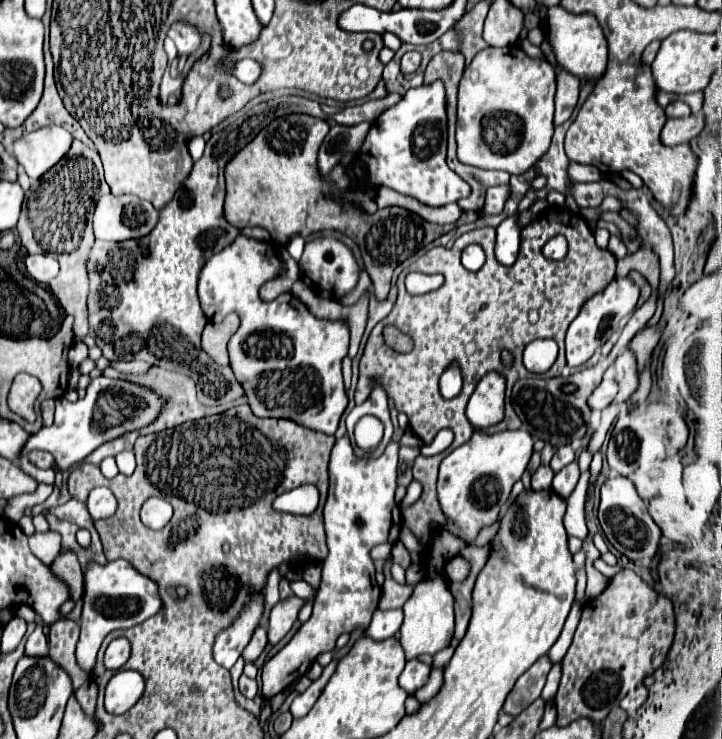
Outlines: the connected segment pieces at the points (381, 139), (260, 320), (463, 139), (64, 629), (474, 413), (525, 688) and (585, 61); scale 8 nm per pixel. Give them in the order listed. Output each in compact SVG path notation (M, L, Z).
M442 82L410 88L398 104L376 118L358 152L358 160L366 170L364 186L344 192L342 198L346 204L360 208L364 214L374 214L376 192L380 186L388 186L434 208L470 196L470 186L446 164L444 96Z
M238 236L230 246L210 256L198 274L198 298L204 316L212 322L222 322L226 314L236 312L240 316L240 328L228 342L230 368L244 388L250 410L258 418L290 418L290 412L298 412L298 422L308 422L312 430L324 434L334 434L342 412L346 410L348 398L342 384L342 358L348 354L350 330L346 320L320 320L294 296L282 294L272 302L264 302L258 290L264 282L280 274L280 260L276 246L270 242L260 242L254 238Z
M520 46L484 48L466 66L458 90L458 122L456 122L456 156L462 164L484 170L504 170L508 174L524 174L546 154L554 133L554 92L556 78L552 66L542 58L530 58Z
M62 618L60 622L54 622L50 626L50 634L48 634L48 644L50 644L50 658L54 662L58 662L58 666L62 666L74 686L78 688L82 682L86 682L88 674L78 666L76 658L74 658L74 650L76 650L76 642L78 642L78 622L66 620Z
M486 374L466 408L466 416L472 422L474 428L488 428L492 424L498 424L504 416L504 378L500 374Z
M548 656L538 658L538 662L534 662L534 666L530 666L530 670L522 674L522 678L518 678L518 682L514 684L514 690L510 690L504 704L504 712L516 716L526 706L530 706L540 696L550 668L552 668L552 662Z
M560 6L548 8L548 40L554 46L554 54L558 62L576 78L582 80L596 80L604 74L606 70L606 60L608 60L608 44L602 34L600 24L594 20L592 14L582 14L574 16L566 12Z

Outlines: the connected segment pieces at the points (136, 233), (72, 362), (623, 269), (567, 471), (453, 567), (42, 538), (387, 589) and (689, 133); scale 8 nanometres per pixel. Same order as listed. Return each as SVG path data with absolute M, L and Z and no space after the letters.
M104 194L94 200L92 226L96 240L122 242L146 236L158 222L158 210L136 196Z
M77 343L70 347L68 351L68 363L71 368L78 368L80 363L87 359L89 348L84 343Z
M642 246L632 256L618 260L618 270L616 270L618 276L628 276L628 272L632 270L640 272L652 284L652 288L658 286L658 258L648 246Z
M574 460L574 462L570 462L570 466L564 466L560 472L554 474L552 490L556 494L560 494L562 498L568 498L578 482L578 476L580 476L580 470L578 470L578 462Z
M456 557L445 567L445 574L450 581L461 582L468 576L470 564L462 557Z
M51 530L44 533L34 532L32 536L28 536L28 544L30 544L32 554L40 562L50 564L58 555L58 550L60 550L60 534Z
M386 580L382 586L382 596L380 596L380 610L390 610L390 608L400 608L404 600L408 600L414 589L414 585L401 585Z
M684 116L684 118L668 118L668 122L662 128L662 142L666 146L674 144L684 144L696 138L704 128L704 118L702 116Z

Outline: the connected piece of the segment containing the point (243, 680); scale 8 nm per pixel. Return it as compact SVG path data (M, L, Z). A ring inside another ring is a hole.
M240 676L240 692L246 696L246 698L254 698L256 696L256 692L258 692L258 684L256 684L256 680L252 680L252 678L248 678L248 676Z

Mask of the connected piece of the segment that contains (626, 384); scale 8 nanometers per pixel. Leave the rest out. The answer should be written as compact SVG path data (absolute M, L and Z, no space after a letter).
M624 350L618 354L618 358L614 360L614 380L618 382L620 390L614 396L614 400L626 400L636 388L638 388L638 374L636 374L636 360L632 356L630 350Z

